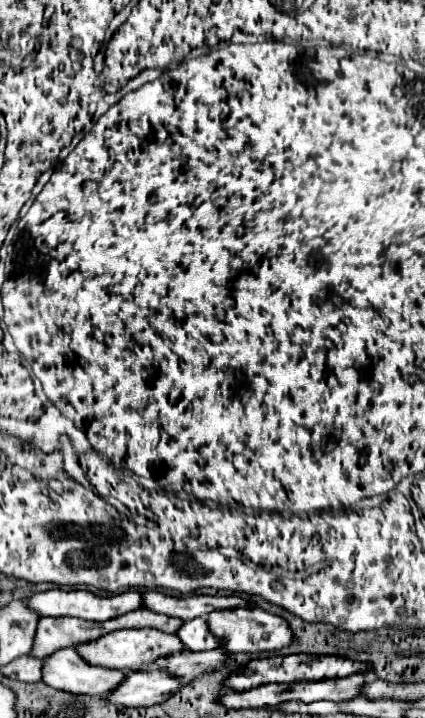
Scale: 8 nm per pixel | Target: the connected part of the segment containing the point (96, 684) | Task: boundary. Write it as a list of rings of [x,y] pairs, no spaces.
[[[62,648],[44,658],[42,680],[58,690],[104,698],[120,686],[126,672],[88,664],[74,648]]]

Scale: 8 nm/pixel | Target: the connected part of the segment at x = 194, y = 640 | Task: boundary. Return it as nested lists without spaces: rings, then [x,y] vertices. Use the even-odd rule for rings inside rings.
[[[194,618],[184,622],[184,626],[178,630],[178,638],[188,650],[194,652],[214,650],[224,644],[218,636],[212,636],[212,632],[208,632],[208,622],[204,618]]]

